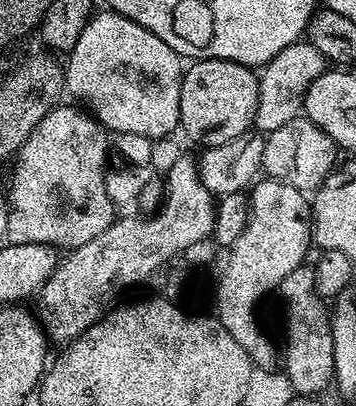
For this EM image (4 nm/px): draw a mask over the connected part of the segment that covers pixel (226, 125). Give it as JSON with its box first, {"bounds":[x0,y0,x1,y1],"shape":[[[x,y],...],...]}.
{"bounds":[179,60,259,148],"shape":[[[196,60],[184,71],[179,122],[191,140],[203,148],[221,146],[243,136],[255,123],[259,78],[244,64],[228,60]]]}

